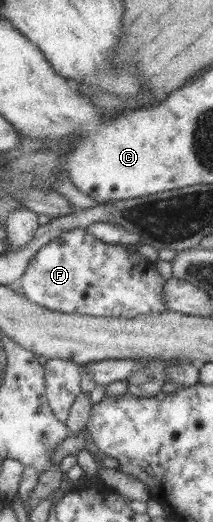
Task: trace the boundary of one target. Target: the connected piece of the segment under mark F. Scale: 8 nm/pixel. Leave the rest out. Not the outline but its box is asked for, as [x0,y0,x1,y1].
[20,227,167,318]

